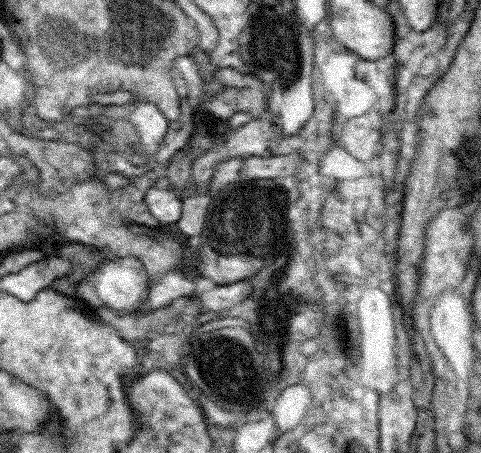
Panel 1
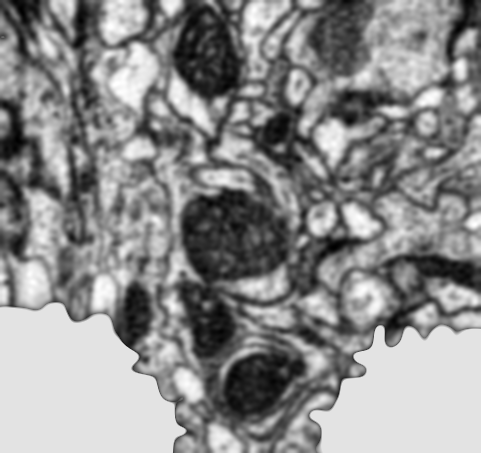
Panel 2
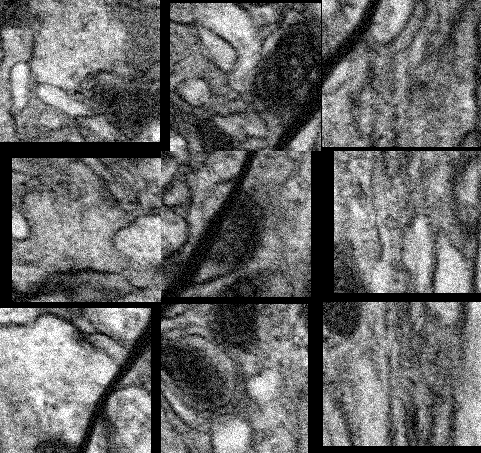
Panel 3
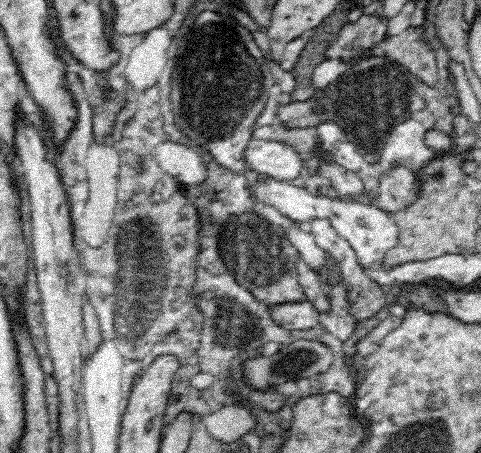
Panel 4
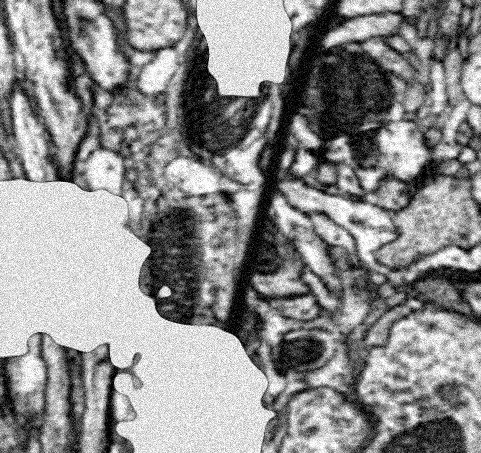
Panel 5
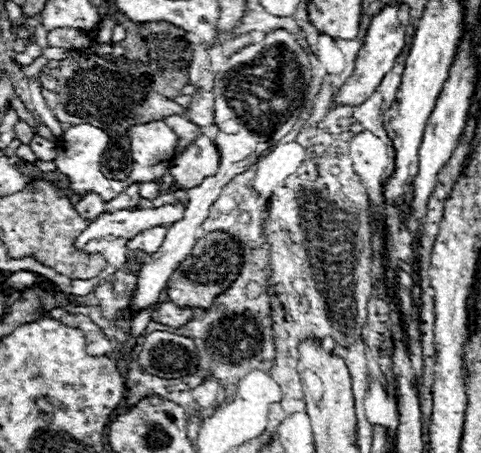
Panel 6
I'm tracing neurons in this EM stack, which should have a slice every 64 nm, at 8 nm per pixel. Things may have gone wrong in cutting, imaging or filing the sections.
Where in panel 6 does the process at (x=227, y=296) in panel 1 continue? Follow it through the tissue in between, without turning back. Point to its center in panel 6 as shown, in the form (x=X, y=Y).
(x=168, y=315)

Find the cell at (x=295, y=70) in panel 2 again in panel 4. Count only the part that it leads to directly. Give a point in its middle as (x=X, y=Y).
(x=328, y=71)

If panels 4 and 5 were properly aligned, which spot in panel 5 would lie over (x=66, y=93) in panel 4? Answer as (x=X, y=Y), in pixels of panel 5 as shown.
(x=70, y=98)

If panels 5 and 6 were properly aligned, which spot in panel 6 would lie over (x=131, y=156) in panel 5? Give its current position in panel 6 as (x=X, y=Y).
(x=345, y=139)

